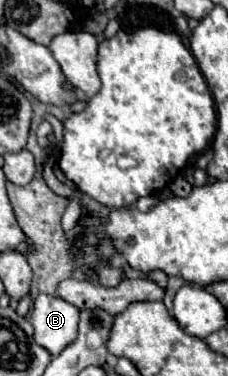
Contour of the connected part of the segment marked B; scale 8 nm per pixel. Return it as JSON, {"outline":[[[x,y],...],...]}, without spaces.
{"outline":[[[39,294],[33,312],[29,314],[29,322],[35,328],[35,342],[55,356],[75,340],[79,310],[63,298]]]}

